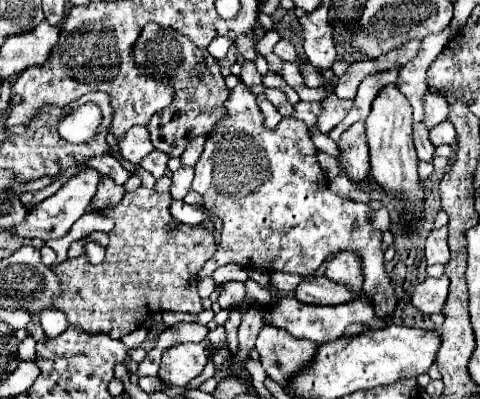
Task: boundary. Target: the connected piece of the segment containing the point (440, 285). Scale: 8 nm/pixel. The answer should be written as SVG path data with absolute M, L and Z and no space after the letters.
M442 275L440 279L426 277L424 283L420 283L414 289L414 295L412 295L414 307L426 315L442 313L442 307L448 297L448 287L450 287L450 279L446 275Z

